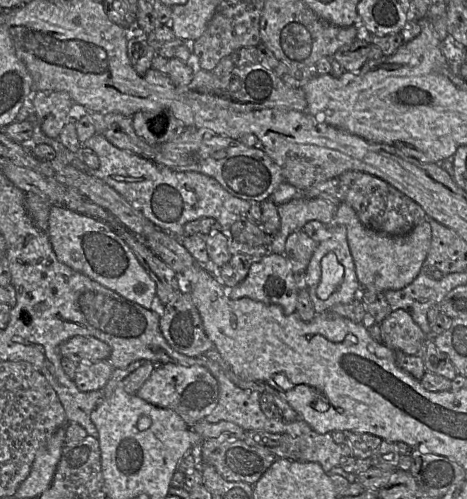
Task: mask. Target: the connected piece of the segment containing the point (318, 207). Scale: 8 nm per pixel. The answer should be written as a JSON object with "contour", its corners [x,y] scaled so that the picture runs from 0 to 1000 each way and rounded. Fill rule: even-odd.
{"contour":[[[608,365],[578,393],[576,401],[593,411],[600,435],[600,457],[578,475],[578,505],[606,509],[615,475],[647,461],[662,443],[679,441],[696,451],[715,447],[722,411],[685,397],[649,395],[647,387],[627,371]]]}

